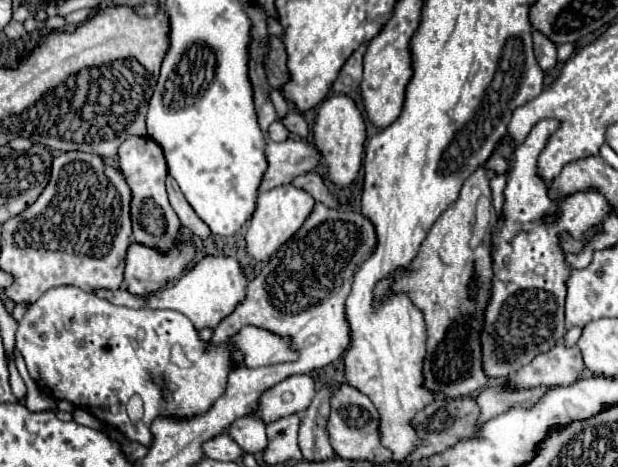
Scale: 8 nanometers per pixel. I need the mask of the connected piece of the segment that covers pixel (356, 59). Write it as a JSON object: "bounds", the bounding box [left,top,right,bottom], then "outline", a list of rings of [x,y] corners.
{"bounds":[333,45,365,93],"outline":[[[361,45],[343,65],[343,69],[339,71],[337,81],[333,83],[333,91],[335,93],[353,93],[359,89],[361,77],[363,77],[363,53],[365,53],[365,45]]]}

